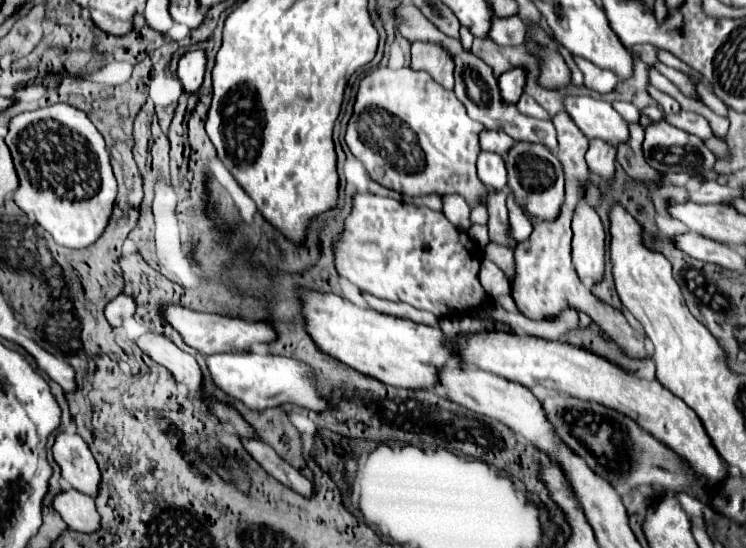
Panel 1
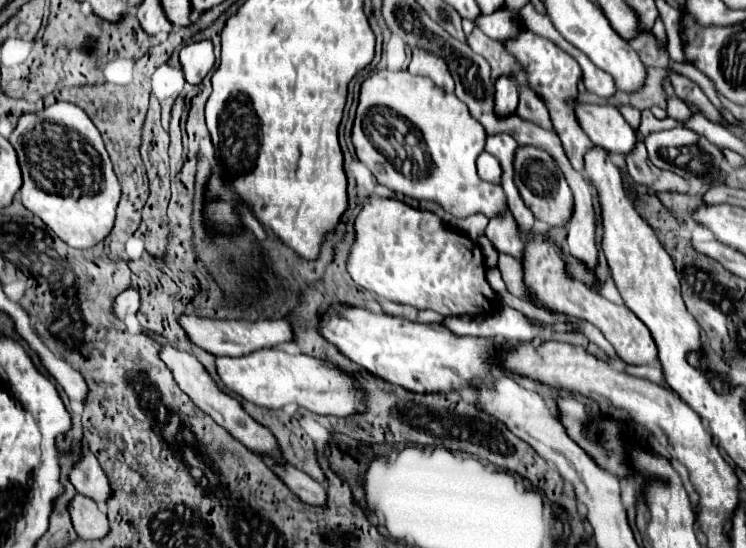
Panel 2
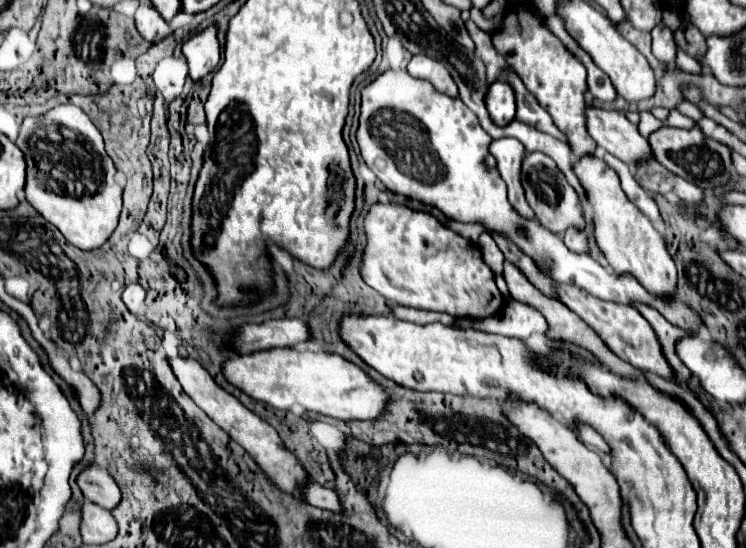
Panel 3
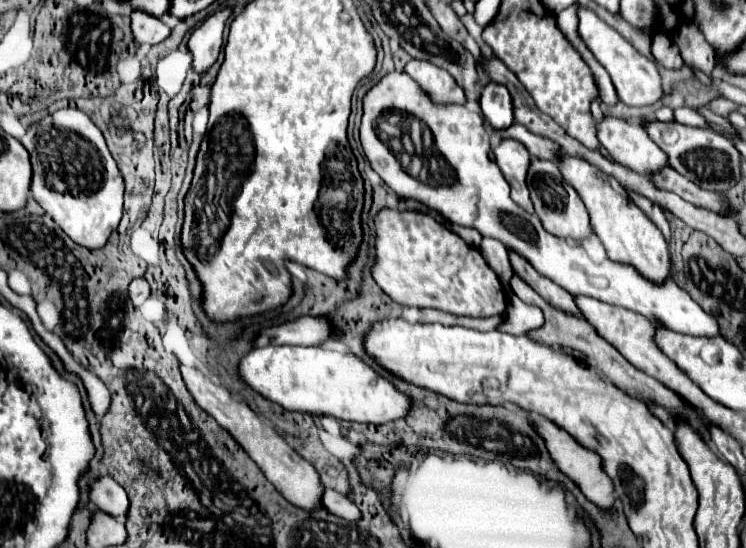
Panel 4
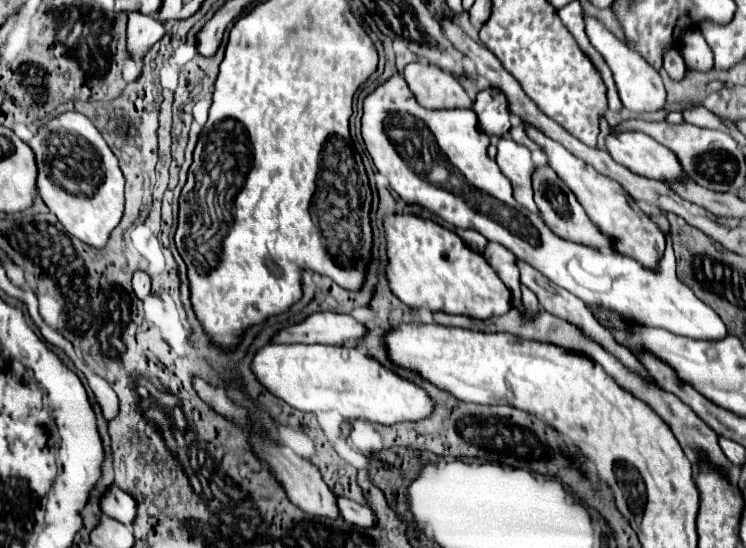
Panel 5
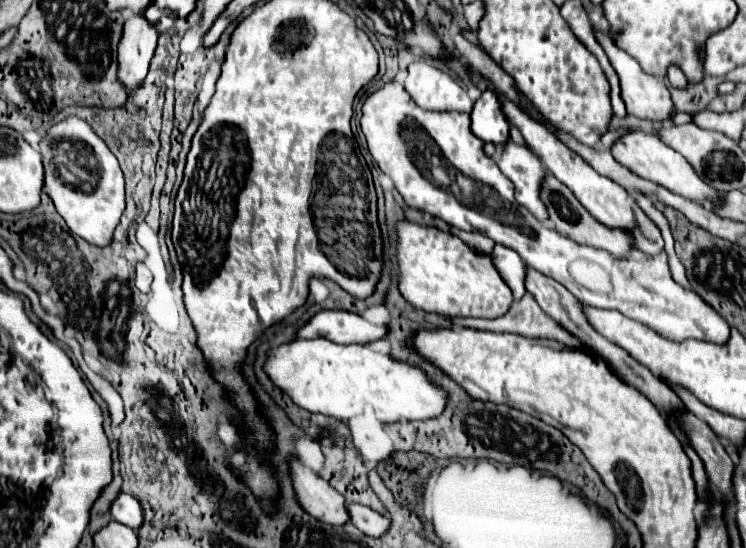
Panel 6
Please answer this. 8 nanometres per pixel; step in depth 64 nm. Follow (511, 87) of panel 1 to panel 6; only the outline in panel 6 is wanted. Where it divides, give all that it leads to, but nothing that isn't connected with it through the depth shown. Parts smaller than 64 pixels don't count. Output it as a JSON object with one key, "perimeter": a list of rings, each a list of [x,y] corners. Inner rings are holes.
{"perimeter":[[[484,90],[472,110],[472,132],[484,142],[502,146],[510,134],[510,124],[502,112],[502,104],[494,90]]]}

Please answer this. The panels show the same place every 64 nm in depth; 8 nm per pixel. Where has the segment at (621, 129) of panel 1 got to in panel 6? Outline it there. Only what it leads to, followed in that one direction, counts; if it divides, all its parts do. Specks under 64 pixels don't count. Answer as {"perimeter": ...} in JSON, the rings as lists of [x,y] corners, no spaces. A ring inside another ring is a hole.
{"perimeter":[[[630,132],[622,138],[618,138],[612,144],[612,156],[616,158],[616,162],[620,162],[622,166],[626,166],[628,170],[632,170],[636,176],[652,180],[688,200],[706,204],[706,202],[720,202],[722,200],[722,192],[716,192],[714,188],[708,188],[708,184],[704,184],[696,172],[692,172],[692,166],[684,160],[684,156],[676,154],[672,148],[668,148],[658,136],[654,134],[646,134],[646,132]]]}

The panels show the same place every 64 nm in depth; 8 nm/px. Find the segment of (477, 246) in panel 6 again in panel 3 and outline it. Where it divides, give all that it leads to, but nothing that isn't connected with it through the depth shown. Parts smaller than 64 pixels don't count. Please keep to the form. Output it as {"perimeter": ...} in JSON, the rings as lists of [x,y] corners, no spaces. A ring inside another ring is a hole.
{"perimeter":[[[450,222],[450,228],[454,232],[458,232],[460,236],[464,236],[466,240],[474,242],[474,244],[478,242],[478,236],[484,232],[484,226],[476,224],[476,222],[468,222],[468,224],[464,224],[464,222]]]}

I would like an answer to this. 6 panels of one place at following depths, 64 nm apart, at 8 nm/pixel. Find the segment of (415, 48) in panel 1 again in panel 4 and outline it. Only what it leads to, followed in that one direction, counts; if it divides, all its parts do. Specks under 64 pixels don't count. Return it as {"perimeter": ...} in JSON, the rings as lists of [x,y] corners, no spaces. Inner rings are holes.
{"perimeter":[[[414,58],[406,64],[406,74],[416,78],[416,82],[432,96],[434,102],[466,104],[464,90],[456,84],[456,80],[446,70],[434,66],[432,62]]]}

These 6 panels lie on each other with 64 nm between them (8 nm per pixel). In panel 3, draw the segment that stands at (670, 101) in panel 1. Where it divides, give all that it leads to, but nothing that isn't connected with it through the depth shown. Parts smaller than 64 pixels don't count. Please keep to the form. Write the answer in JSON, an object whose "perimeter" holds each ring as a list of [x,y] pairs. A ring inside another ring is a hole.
{"perimeter":[[[680,102],[680,104],[676,106],[676,110],[678,110],[680,114],[684,114],[684,116],[692,118],[692,120],[700,120],[700,118],[702,118],[702,112],[700,112],[694,104],[690,104],[690,102]]]}

